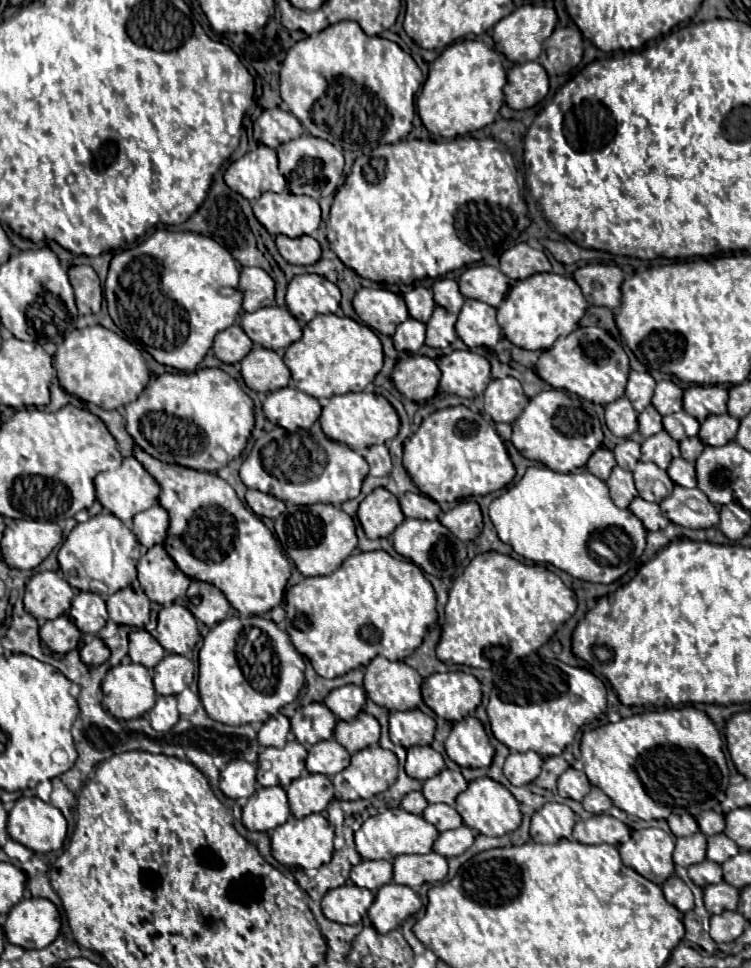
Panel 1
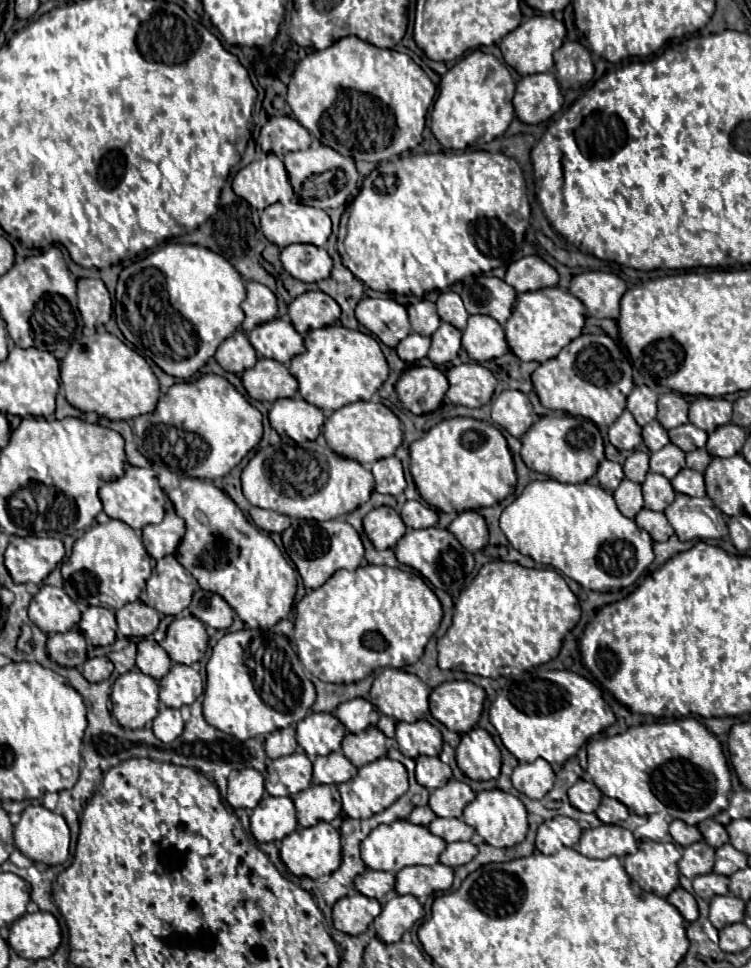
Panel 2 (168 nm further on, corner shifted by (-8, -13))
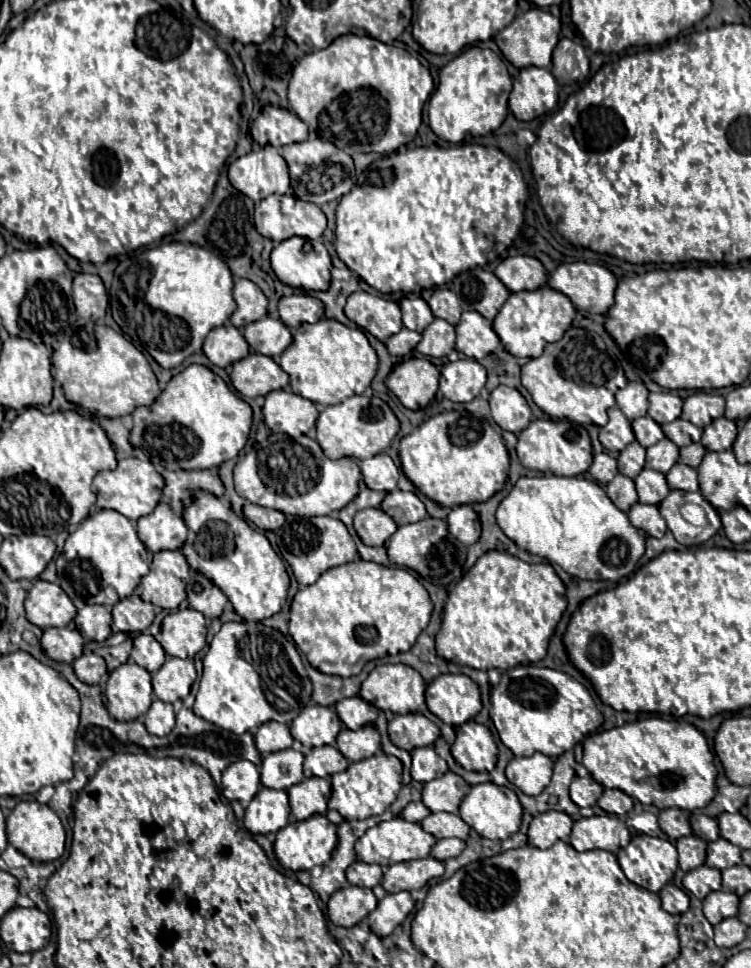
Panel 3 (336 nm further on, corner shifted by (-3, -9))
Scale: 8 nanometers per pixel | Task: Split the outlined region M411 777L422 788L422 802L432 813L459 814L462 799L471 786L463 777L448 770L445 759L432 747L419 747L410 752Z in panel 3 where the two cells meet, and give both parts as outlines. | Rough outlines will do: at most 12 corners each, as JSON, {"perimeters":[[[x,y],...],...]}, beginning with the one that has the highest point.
{"perimeters":[[[434,746],[410,753],[411,777],[419,785],[447,773]],[[448,770],[421,785],[432,813],[459,814],[471,786]]]}

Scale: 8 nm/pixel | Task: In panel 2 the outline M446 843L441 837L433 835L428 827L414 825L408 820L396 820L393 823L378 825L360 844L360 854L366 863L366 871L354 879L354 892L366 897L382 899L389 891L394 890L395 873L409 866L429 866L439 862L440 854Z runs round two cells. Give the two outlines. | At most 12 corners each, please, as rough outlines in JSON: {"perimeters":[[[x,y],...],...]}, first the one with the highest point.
{"perimeters":[[[408,820],[360,844],[367,868],[395,874],[439,862],[446,843]],[[366,868],[354,892],[379,900],[394,890],[395,874]]]}

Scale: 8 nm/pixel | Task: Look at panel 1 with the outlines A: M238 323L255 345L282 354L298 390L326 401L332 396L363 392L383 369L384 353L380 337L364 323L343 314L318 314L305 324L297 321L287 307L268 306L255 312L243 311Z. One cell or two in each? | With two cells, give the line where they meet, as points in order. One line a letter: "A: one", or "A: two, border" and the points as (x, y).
A: two, border (302, 324), (302, 335), (281, 353)

